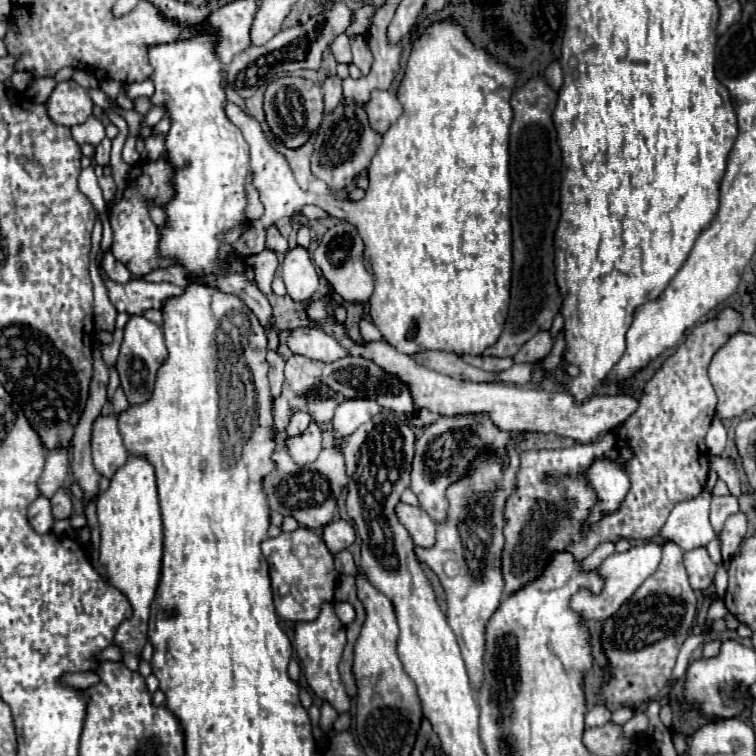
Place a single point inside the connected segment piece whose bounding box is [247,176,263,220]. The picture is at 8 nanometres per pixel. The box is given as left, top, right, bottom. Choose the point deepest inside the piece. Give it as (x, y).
(255, 209)

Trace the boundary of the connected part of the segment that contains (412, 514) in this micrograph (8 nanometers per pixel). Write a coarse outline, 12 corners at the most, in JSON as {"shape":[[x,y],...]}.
{"shape":[[399,502],[399,522],[415,546],[431,548],[437,526],[423,508]]}

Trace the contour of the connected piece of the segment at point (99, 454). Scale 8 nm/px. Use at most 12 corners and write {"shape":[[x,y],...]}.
{"shape":[[115,416],[95,420],[91,450],[97,472],[113,478],[127,462]]}

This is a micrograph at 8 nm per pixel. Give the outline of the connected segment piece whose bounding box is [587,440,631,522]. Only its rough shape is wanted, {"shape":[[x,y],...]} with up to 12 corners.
{"shape":[[623,440],[619,460],[601,458],[587,470],[599,498],[589,522],[617,510],[631,488],[623,466],[631,450]]}

